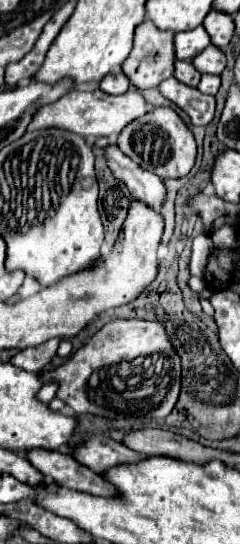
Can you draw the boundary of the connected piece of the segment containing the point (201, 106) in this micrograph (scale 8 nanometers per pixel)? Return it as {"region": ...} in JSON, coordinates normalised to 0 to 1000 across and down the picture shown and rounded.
{"region":[[[704,142],[696,149],[679,149],[663,156],[663,164],[713,189],[754,197],[788,211],[804,230],[863,230],[888,219],[888,211],[896,211],[896,178],[846,175],[829,164],[763,156],[729,142]]]}

